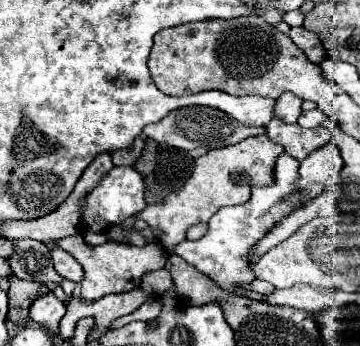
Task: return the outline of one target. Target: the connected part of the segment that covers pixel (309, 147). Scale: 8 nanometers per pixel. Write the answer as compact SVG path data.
M271 119L271 123L267 125L267 135L275 143L283 145L285 153L297 157L299 161L303 161L309 153L333 139L323 125L315 129L303 129L299 125L287 125L281 119Z

